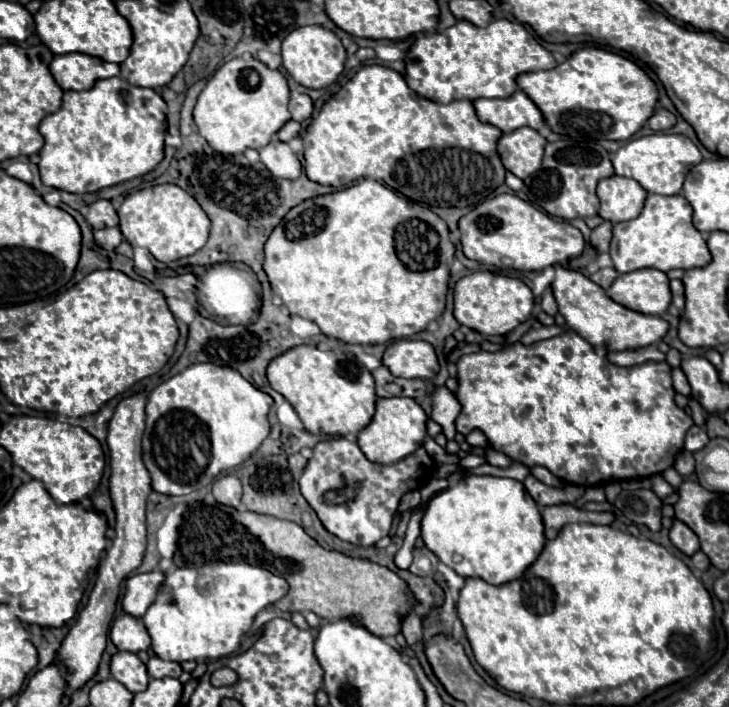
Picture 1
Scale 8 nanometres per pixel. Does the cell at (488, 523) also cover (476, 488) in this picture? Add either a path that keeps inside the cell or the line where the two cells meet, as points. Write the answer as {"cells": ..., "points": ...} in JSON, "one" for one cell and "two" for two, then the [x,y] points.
{"cells":"one","points":[[488,505]]}

